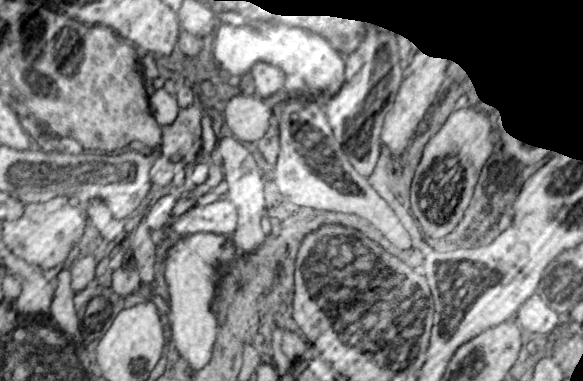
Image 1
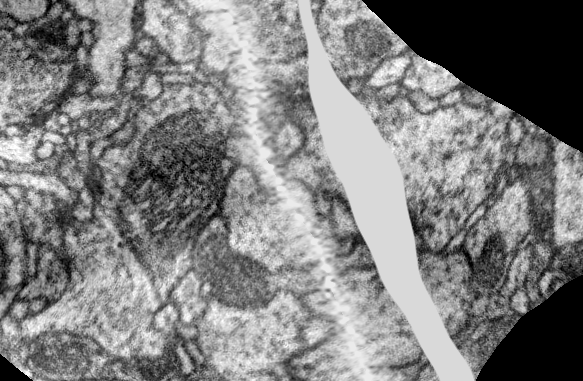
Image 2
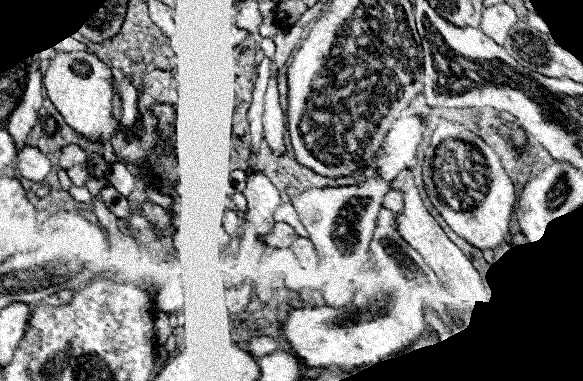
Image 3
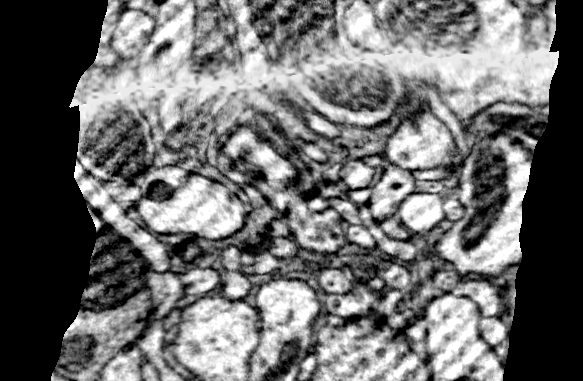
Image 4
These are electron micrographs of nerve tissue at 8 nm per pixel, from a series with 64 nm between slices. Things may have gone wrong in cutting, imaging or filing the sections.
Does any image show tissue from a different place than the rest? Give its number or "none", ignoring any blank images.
2

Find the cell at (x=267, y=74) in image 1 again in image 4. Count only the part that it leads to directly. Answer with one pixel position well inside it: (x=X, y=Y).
(x=452, y=210)

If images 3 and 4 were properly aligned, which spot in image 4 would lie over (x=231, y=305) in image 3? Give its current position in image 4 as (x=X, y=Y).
(x=402, y=281)

